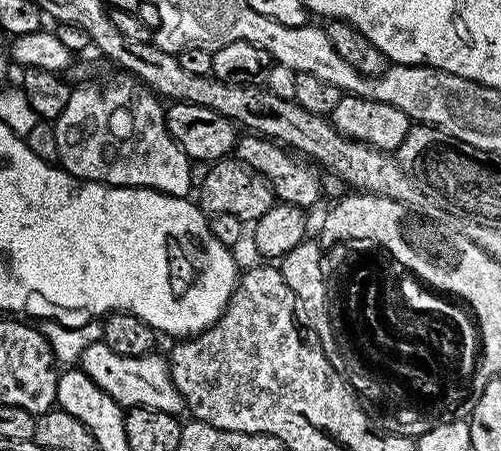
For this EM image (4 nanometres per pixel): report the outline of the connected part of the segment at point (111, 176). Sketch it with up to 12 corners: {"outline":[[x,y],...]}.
{"outline":[[135,80],[84,81],[53,123],[74,178],[193,190],[164,103]]}

